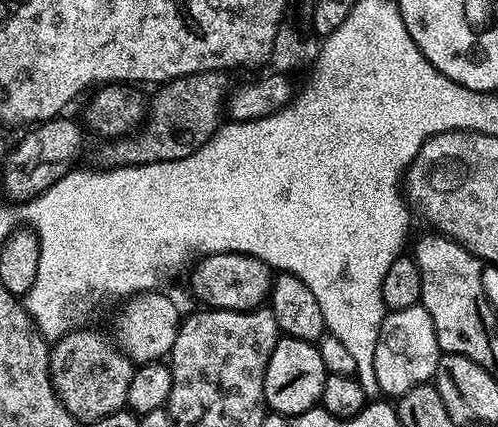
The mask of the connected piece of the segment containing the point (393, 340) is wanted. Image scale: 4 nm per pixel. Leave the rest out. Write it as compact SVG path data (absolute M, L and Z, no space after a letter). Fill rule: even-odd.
M424 306L388 311L379 332L379 344L375 344L375 380L379 380L381 394L402 396L417 385L432 383L441 355L435 324Z

